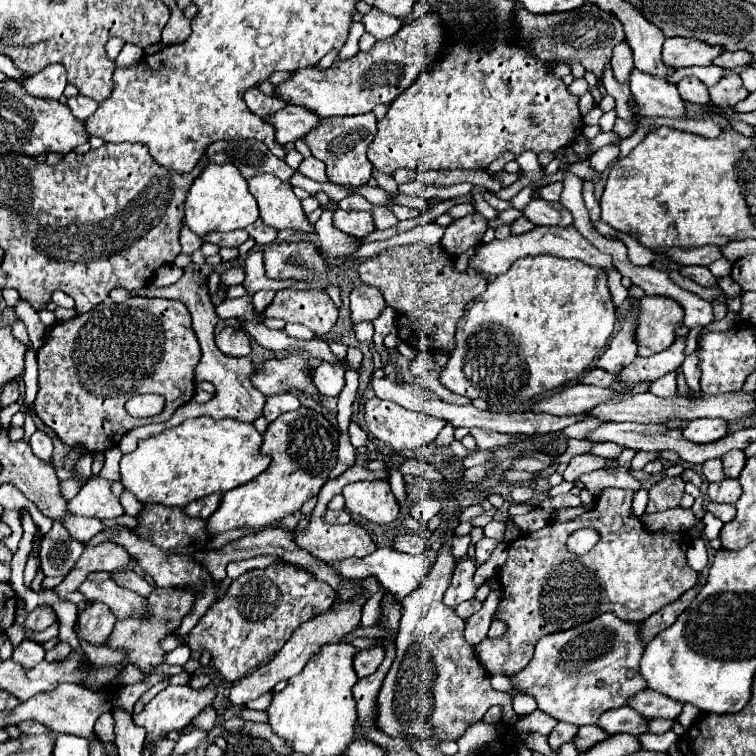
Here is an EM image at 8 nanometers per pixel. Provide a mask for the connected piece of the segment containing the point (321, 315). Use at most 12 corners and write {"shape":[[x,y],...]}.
{"shape":[[279,290],[263,314],[327,334],[337,306],[323,290]]}

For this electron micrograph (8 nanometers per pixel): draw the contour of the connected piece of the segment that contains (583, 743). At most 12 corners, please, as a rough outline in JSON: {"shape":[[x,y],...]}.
{"shape":[[599,726],[579,728],[573,744],[585,752],[605,738]]}

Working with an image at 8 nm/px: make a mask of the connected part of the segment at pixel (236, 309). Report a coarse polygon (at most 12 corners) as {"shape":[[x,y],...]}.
{"shape":[[251,296],[223,300],[215,306],[221,320],[263,320],[253,312]]}

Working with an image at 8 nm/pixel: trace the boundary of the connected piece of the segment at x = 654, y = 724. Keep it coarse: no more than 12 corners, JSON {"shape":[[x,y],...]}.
{"shape":[[665,718],[649,720],[649,732],[663,734],[673,722]]}

